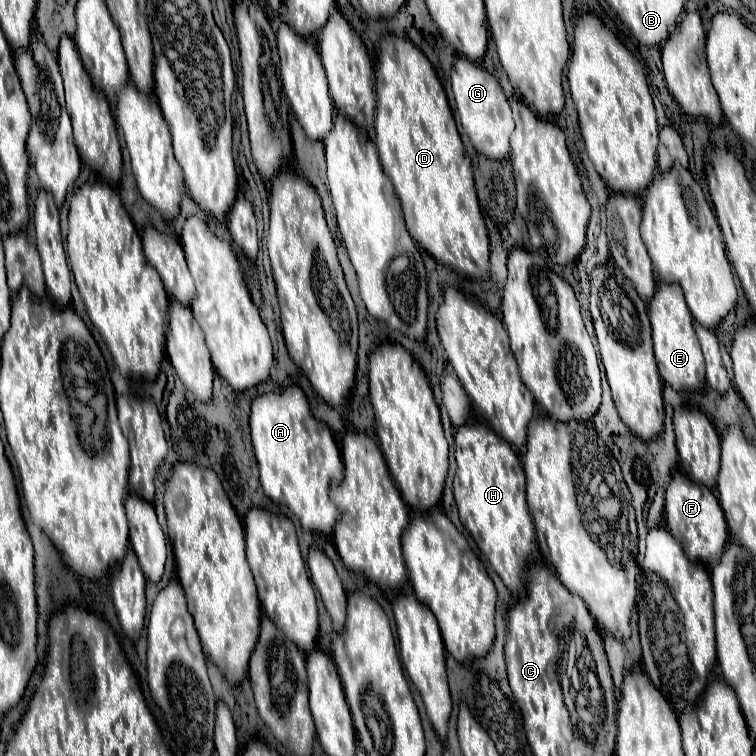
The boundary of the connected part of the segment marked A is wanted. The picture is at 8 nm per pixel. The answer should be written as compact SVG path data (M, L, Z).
M288 386L282 394L260 394L252 400L250 430L254 454L260 468L260 482L270 500L286 504L306 530L330 534L340 514L328 498L330 480L340 480L342 458L330 428L318 422L300 386Z

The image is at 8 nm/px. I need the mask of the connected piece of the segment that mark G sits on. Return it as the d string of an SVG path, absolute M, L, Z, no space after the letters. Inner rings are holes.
M462 56L454 60L450 80L452 80L452 90L454 90L462 128L466 136L472 140L474 148L492 160L504 160L510 152L510 134L514 128L514 120L512 120L510 104L498 80L484 66Z

